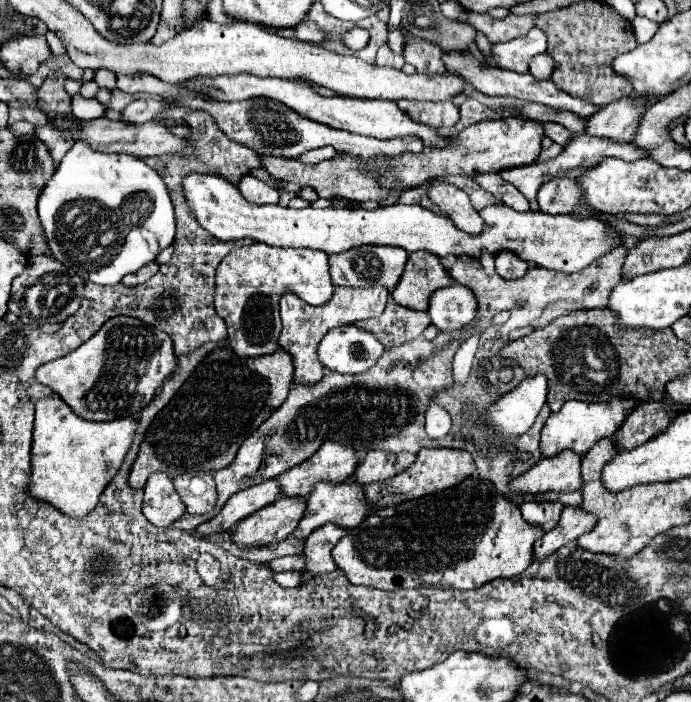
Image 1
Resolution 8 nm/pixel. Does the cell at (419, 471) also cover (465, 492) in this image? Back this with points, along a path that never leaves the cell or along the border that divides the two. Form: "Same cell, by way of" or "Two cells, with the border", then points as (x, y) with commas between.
Two cells, with the border (371, 510), (393, 507), (395, 504), (405, 503), (407, 500), (422, 498), (435, 492), (447, 491), (449, 488), (460, 484), (463, 480), (474, 476)

